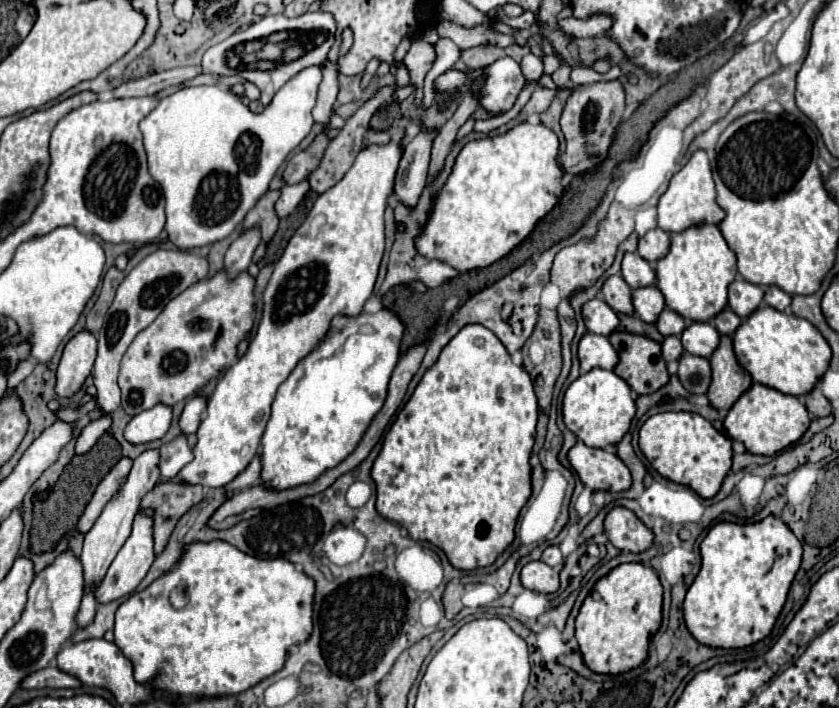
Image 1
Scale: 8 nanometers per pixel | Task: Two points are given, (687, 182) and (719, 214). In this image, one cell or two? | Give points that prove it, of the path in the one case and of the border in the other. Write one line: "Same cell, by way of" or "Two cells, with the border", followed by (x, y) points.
Same cell, by way of (701, 196)

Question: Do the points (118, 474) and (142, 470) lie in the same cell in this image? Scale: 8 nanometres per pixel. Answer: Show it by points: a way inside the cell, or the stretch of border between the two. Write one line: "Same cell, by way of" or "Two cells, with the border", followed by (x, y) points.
Two cells, with the border (84, 535), (92, 529), (106, 504), (119, 491), (121, 483), (130, 474), (130, 470), (134, 465), (134, 459)

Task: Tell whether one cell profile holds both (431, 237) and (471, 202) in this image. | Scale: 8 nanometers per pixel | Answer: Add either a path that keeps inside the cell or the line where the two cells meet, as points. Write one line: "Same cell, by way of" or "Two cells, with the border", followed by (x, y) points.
Same cell, by way of (454, 224)

